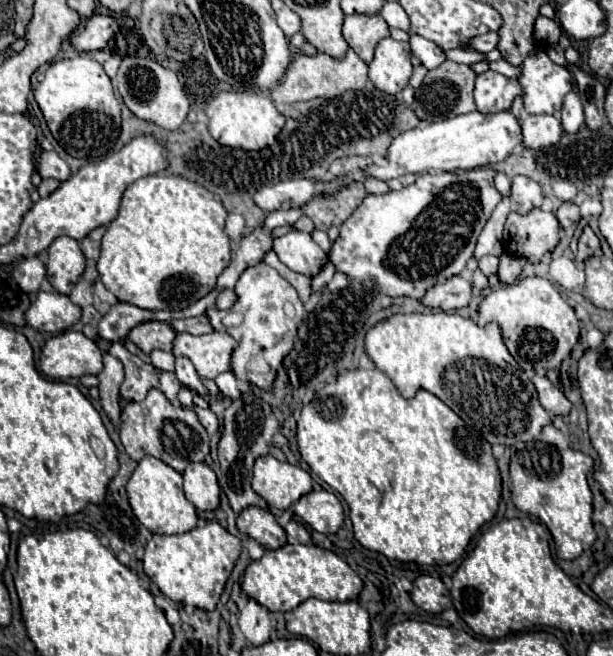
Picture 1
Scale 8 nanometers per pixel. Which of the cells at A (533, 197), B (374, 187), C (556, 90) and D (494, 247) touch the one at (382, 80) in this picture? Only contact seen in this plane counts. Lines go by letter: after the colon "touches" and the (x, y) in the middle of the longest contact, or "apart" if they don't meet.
A: apart
B: apart
C: apart
D: apart

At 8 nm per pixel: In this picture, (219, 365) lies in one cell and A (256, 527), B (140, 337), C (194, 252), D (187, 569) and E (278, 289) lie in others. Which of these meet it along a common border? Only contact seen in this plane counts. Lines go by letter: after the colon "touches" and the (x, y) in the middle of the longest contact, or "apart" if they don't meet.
A: apart
B: touches (173, 342)
C: apart
D: apart
E: touches (234, 348)

